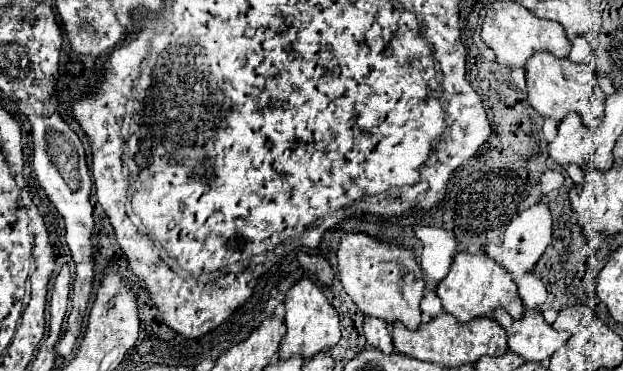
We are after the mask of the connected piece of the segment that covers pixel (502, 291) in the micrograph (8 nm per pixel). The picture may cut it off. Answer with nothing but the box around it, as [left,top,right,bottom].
[437,251,523,323]

